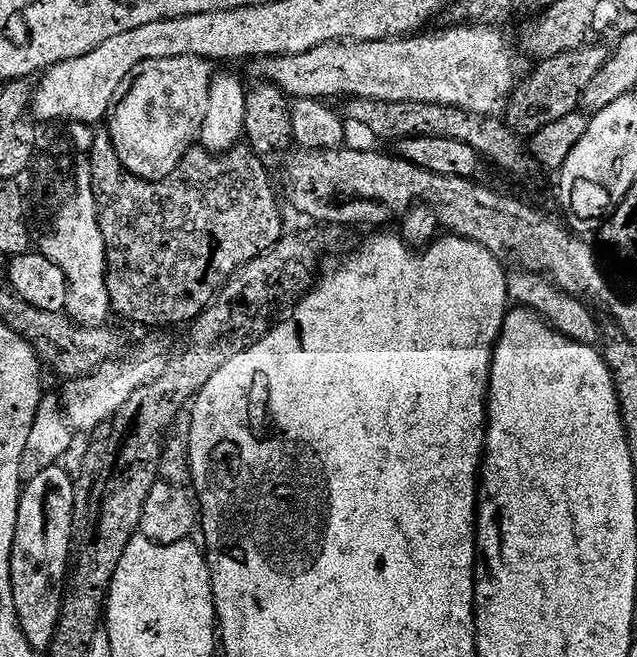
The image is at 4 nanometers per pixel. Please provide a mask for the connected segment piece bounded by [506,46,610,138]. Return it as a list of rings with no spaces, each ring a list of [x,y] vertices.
[[[589,46],[583,49],[582,55],[565,54],[552,56],[539,65],[540,69],[514,92],[516,105],[512,113],[506,116],[509,127],[516,129],[521,137],[531,138],[547,124],[553,123],[570,112],[570,106],[581,99],[581,93],[587,90],[588,84],[594,82],[599,72],[610,57],[609,49],[604,46]]]

